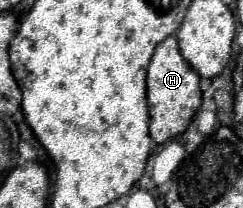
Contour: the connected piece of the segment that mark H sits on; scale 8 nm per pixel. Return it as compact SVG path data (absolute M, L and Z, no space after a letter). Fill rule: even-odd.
M170 36L166 38L154 52L148 74L146 74L146 106L150 114L150 136L154 142L162 144L168 142L170 138L186 132L192 114L200 108L202 98L198 90L198 80L200 76L186 64L186 60L180 56L176 38Z

